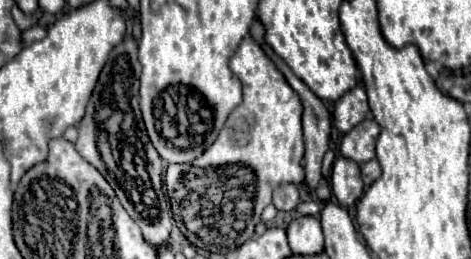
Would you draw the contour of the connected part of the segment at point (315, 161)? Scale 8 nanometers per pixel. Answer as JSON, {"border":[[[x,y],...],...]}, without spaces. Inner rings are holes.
{"border":[[[254,19],[254,23],[252,23],[252,27],[250,27],[250,35],[256,39],[256,43],[264,49],[264,53],[274,61],[274,65],[278,67],[278,71],[286,77],[286,81],[288,81],[288,85],[298,93],[298,97],[300,97],[300,101],[302,101],[302,107],[304,107],[304,111],[302,111],[302,129],[304,129],[304,141],[306,141],[306,155],[304,155],[304,171],[306,171],[306,187],[310,189],[310,191],[314,191],[316,187],[318,187],[318,181],[320,181],[320,177],[322,177],[322,173],[320,173],[320,167],[322,167],[322,157],[324,157],[324,153],[326,153],[326,149],[328,149],[328,141],[330,141],[330,131],[332,131],[332,123],[330,123],[330,113],[328,113],[328,109],[324,107],[324,103],[306,87],[306,83],[302,83],[296,75],[292,75],[292,71],[290,71],[290,67],[272,51],[272,47],[268,47],[268,43],[266,43],[266,39],[264,39],[264,25],[260,23],[260,19]]]}

